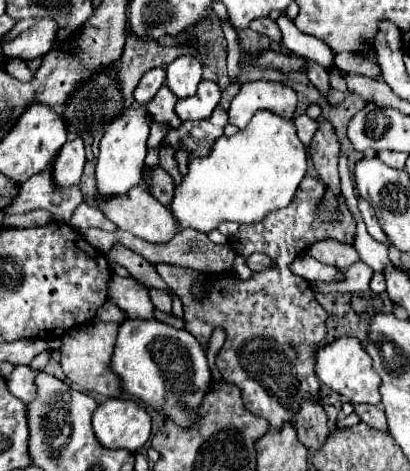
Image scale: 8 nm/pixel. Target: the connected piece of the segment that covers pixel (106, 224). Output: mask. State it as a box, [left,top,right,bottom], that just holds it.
[69,201,117,233]

